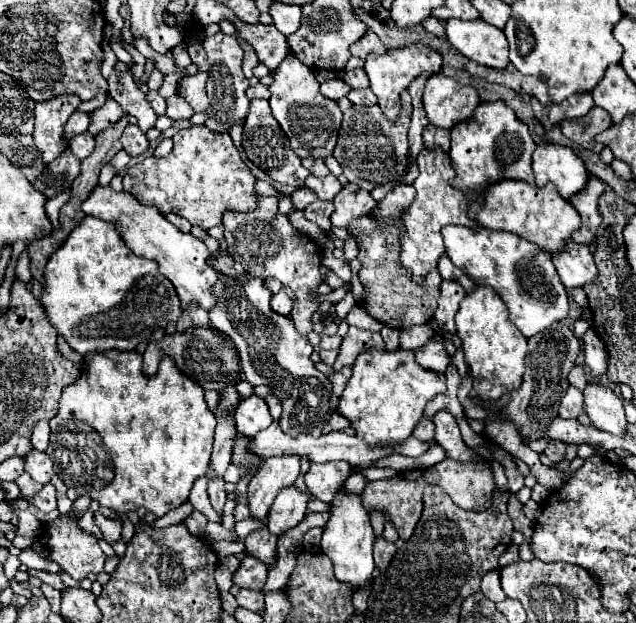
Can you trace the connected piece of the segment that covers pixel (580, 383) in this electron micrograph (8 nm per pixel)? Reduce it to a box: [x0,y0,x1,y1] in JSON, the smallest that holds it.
[569,365,587,391]

